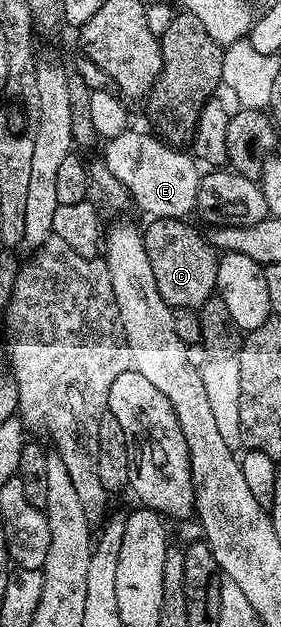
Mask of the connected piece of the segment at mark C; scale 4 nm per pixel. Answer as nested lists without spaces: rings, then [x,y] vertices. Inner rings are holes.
[[[150,219],[142,231],[144,249],[148,253],[148,261],[152,264],[152,273],[156,277],[156,289],[160,289],[160,297],[171,307],[193,307],[204,305],[215,294],[217,288],[217,267],[219,252],[215,251],[209,238],[202,235],[186,219]]]

